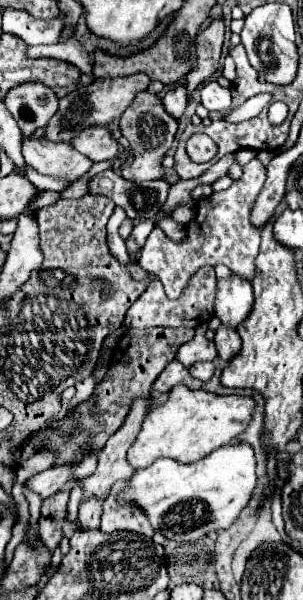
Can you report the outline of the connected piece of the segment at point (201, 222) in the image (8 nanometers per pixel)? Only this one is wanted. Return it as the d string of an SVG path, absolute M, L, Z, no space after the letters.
M254 157L244 165L244 175L234 181L226 191L212 193L208 199L198 201L196 217L186 225L188 233L182 243L172 243L162 229L154 229L140 251L140 267L148 273L154 273L170 299L178 299L188 279L202 265L224 263L232 273L252 281L254 279L254 259L260 249L260 229L254 229L250 223L250 209L266 181L266 167Z

